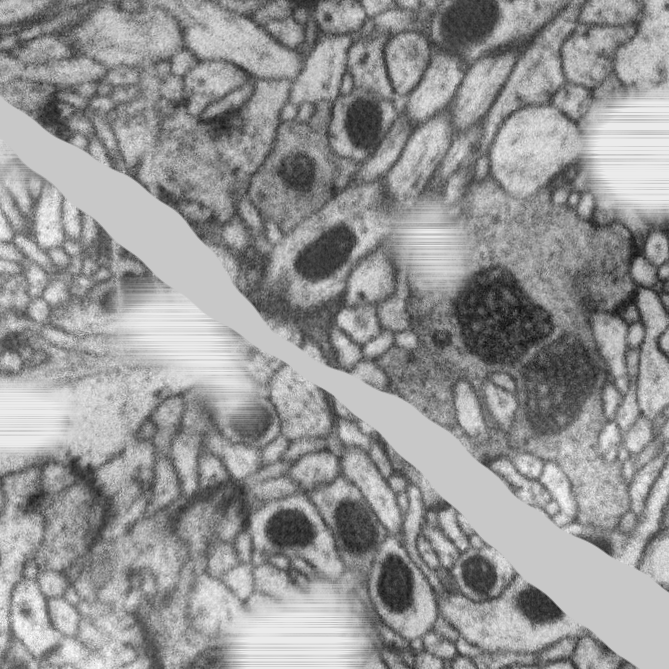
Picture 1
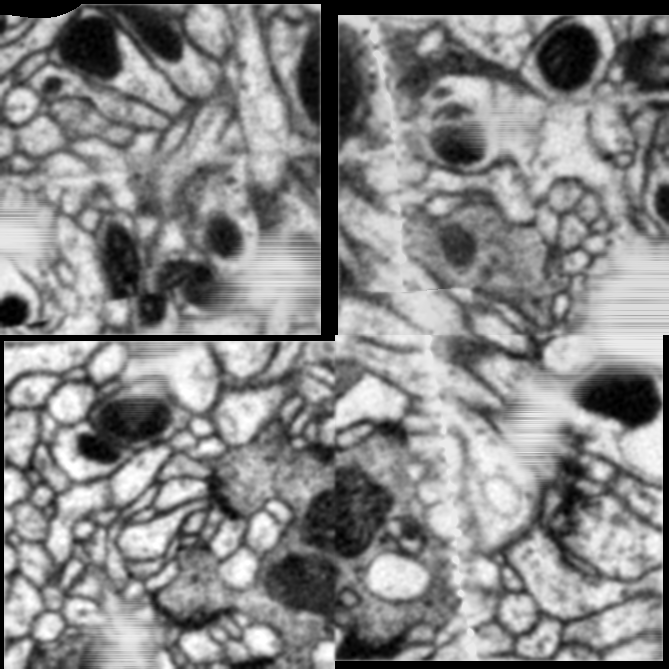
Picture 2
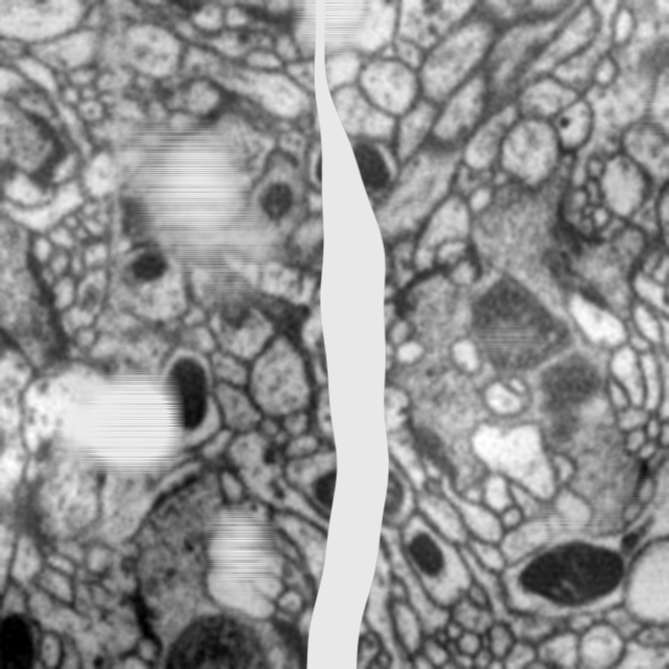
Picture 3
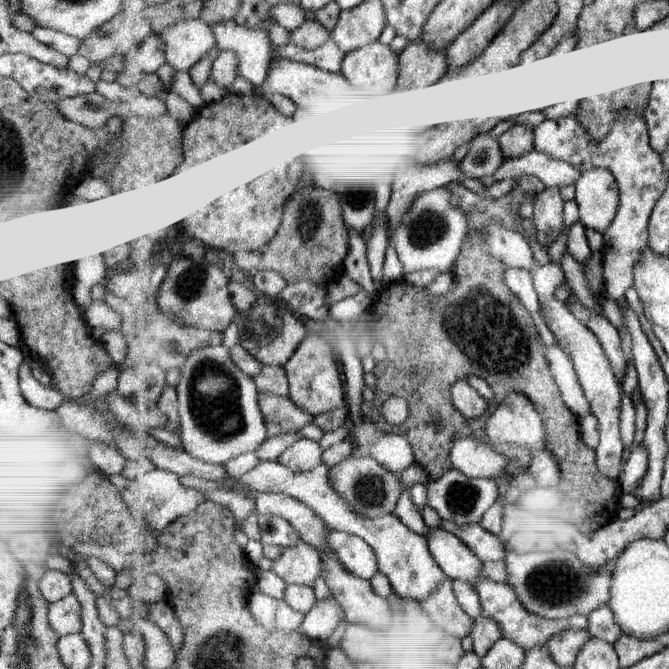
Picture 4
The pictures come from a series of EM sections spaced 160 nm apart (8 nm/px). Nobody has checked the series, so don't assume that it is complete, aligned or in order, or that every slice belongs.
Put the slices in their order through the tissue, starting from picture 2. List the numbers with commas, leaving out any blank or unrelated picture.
2, 1, 3, 4

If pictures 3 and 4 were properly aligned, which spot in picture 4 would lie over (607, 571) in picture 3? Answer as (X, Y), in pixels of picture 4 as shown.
(597, 589)

